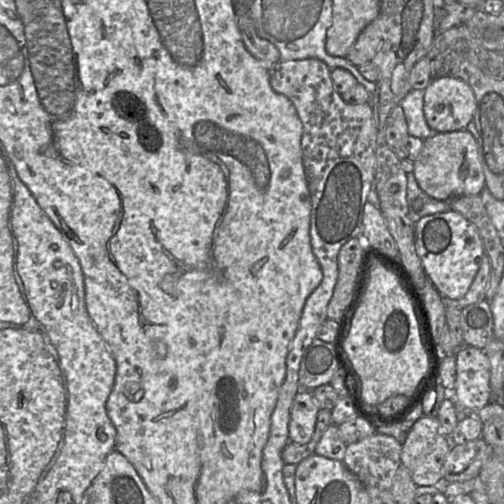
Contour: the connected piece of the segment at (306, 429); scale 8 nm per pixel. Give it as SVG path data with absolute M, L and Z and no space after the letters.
M311 391L297 393L290 408L288 437L291 443L302 445L309 443L315 433L319 408Z

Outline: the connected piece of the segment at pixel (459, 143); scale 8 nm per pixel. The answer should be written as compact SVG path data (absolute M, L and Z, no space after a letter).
M467 130L437 133L425 139L419 156L413 161L413 175L420 189L436 200L477 196L485 189L484 160L477 139Z

